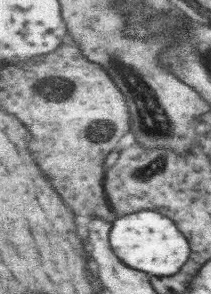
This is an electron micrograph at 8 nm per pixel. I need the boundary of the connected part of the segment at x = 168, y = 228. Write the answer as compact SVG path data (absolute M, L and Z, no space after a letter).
M143 209L122 214L113 222L111 244L116 255L127 263L128 267L156 277L173 276L187 263L191 255L188 243L186 243L187 239L176 227L174 221L156 210Z

